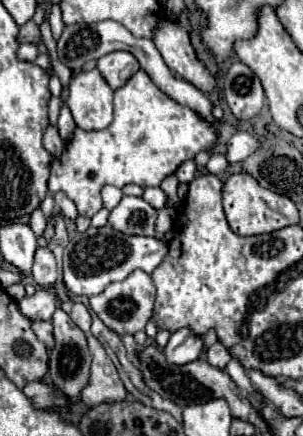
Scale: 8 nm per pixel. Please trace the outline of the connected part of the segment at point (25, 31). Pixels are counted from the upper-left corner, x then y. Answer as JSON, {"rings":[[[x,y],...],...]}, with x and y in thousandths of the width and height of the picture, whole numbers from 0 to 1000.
{"rings":[[[96,48],[96,53],[83,53],[83,57],[63,62],[63,94],[69,99],[116,99],[129,89],[135,89],[129,62],[109,48]]]}

